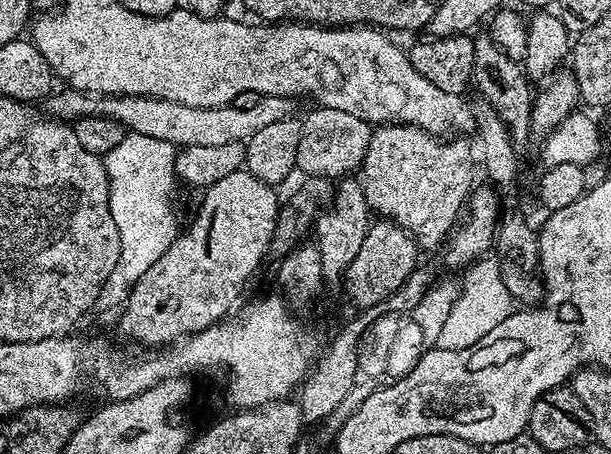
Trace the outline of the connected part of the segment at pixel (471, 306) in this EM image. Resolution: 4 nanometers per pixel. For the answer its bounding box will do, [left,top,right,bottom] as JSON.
[436,256,515,350]

